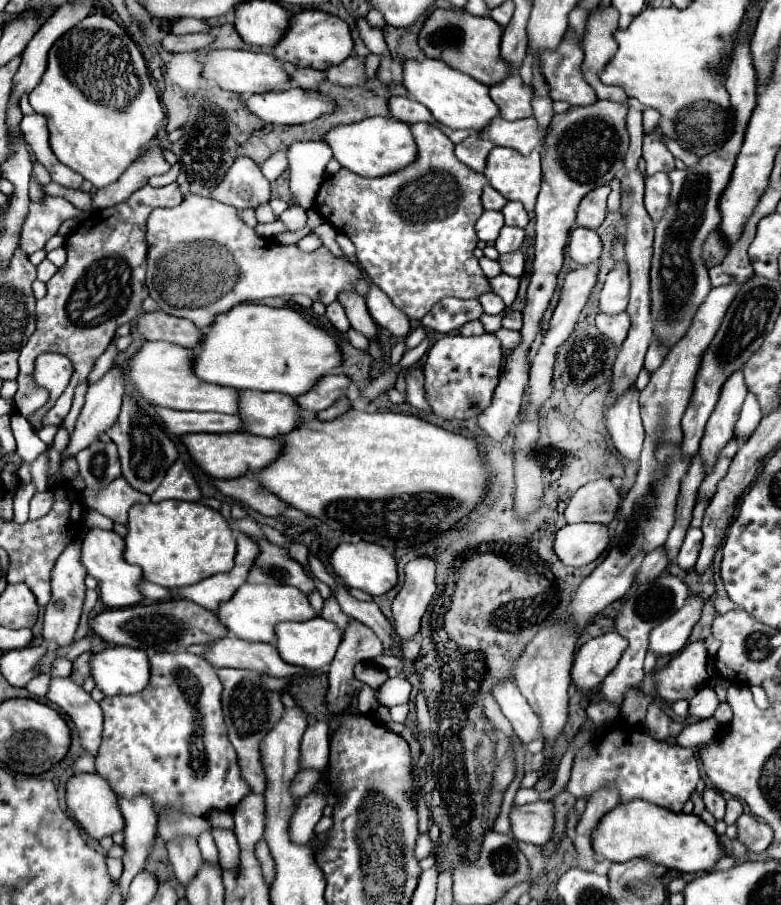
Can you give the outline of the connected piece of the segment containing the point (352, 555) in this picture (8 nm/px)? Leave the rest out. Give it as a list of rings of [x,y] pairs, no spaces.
[[[358,542],[358,544],[340,544],[336,546],[330,554],[328,560],[332,564],[334,574],[344,582],[344,586],[348,588],[358,588],[362,592],[368,592],[372,596],[380,596],[386,594],[390,588],[396,586],[398,582],[398,572],[396,572],[396,560],[392,558],[392,554],[382,548],[380,544],[372,544],[372,542]]]

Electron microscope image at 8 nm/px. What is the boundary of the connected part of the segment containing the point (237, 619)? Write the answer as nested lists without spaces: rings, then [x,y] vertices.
[[[244,584],[240,586],[240,590],[236,590],[236,594],[230,600],[220,604],[216,616],[220,618],[220,622],[224,622],[224,626],[228,626],[228,632],[234,634],[236,638],[248,642],[274,642],[274,626],[278,622],[286,622],[286,620],[304,622],[314,618],[314,610],[308,602],[308,596],[304,596],[294,586]]]

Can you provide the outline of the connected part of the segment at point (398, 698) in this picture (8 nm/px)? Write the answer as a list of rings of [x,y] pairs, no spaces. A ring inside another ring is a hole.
[[[388,678],[376,692],[376,698],[382,706],[392,708],[396,704],[408,704],[410,682],[406,678]]]

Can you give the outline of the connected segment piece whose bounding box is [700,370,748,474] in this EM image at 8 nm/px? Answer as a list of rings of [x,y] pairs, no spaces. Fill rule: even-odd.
[[[736,370],[736,374],[732,374],[732,378],[728,378],[728,382],[722,386],[718,404],[708,418],[706,432],[700,442],[700,456],[706,464],[706,474],[712,470],[718,452],[726,446],[728,440],[732,440],[732,428],[738,420],[746,394],[748,388],[744,386],[744,372]]]

